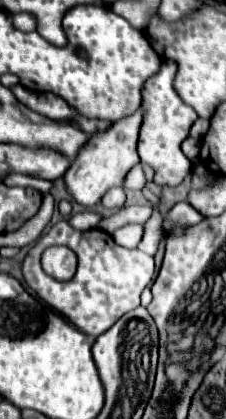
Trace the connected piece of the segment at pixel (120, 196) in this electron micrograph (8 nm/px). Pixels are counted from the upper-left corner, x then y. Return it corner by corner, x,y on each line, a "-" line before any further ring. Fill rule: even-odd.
122,187
108,189
108,193
102,197
102,205
108,209
120,209
124,205
124,201
126,201
126,195
124,195

